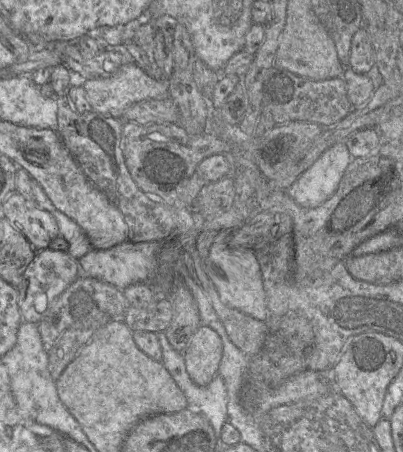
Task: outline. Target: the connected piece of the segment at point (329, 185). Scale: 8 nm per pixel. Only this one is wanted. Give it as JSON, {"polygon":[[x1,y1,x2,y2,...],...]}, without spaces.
{"polygon":[[345,142,331,146,291,185,288,195,303,208,324,204,336,192,353,159]]}

